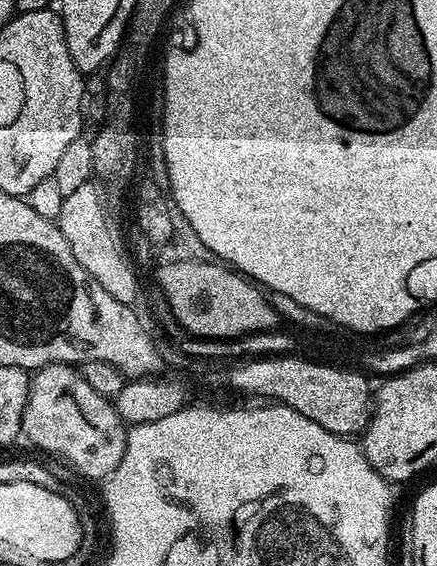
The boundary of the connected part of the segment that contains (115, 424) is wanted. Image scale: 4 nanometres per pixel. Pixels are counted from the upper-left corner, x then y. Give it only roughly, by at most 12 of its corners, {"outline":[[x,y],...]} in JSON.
{"outline":[[83,370],[31,376],[22,435],[81,476],[122,461],[115,402]]}

